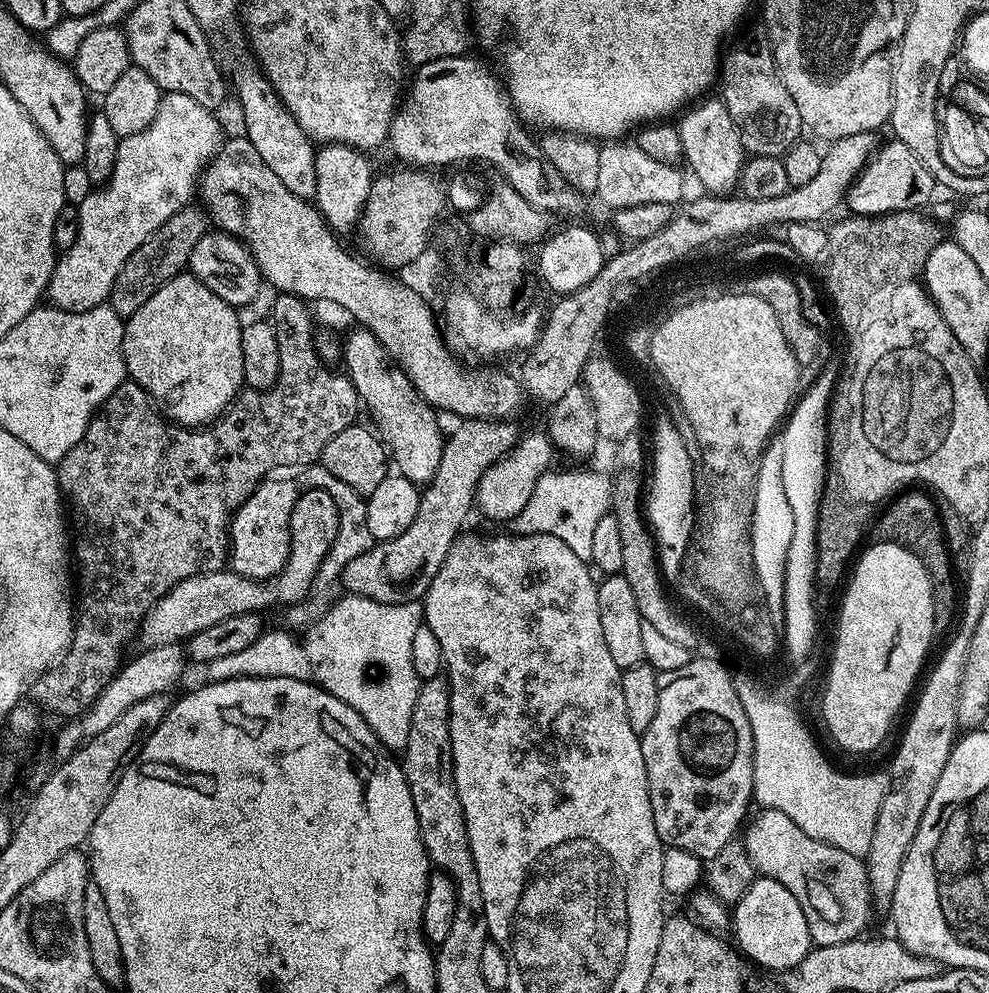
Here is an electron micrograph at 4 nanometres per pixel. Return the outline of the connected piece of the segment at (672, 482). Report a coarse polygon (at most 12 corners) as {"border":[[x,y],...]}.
{"border":[[669,425],[655,432],[646,520],[661,573],[695,530],[693,466]]}

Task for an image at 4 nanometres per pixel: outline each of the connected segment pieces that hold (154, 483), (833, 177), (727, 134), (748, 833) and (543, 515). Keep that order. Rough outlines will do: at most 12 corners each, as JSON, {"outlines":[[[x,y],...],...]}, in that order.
{"outlines":[[[280,294],[280,380],[199,430],[137,384],[64,455],[98,658],[166,587],[219,572],[275,468],[357,423]],[[870,131],[831,141],[806,186],[772,198],[778,222],[810,222],[845,199],[879,149]],[[727,106],[678,124],[683,159],[709,197],[737,191],[746,153]],[[782,810],[747,821],[755,871],[798,898],[813,945],[857,939],[865,861]],[[590,470],[541,474],[513,535],[554,534],[588,562],[608,514]]]}

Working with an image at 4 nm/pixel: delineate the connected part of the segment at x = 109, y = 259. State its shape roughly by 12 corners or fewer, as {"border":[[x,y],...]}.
{"border":[[164,92],[75,209],[51,307],[109,299],[130,254],[197,191],[215,111]]}

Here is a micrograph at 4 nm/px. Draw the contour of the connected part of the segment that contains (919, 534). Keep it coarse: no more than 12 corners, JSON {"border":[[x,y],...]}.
{"border":[[904,490],[874,524],[932,580],[936,632],[953,627],[958,584],[937,501]]}

